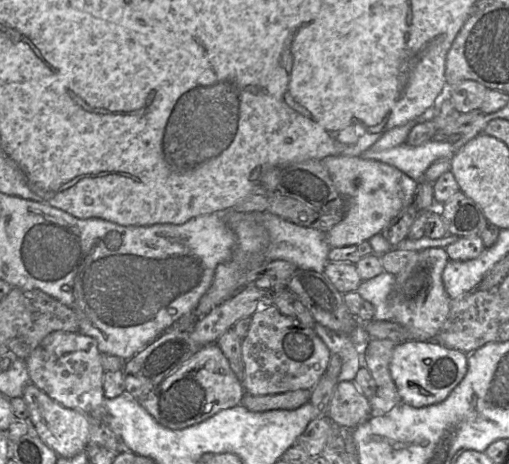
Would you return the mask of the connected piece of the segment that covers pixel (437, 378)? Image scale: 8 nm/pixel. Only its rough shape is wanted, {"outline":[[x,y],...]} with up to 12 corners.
{"outline":[[437,341],[395,346],[389,369],[401,403],[444,401],[468,355]]}

